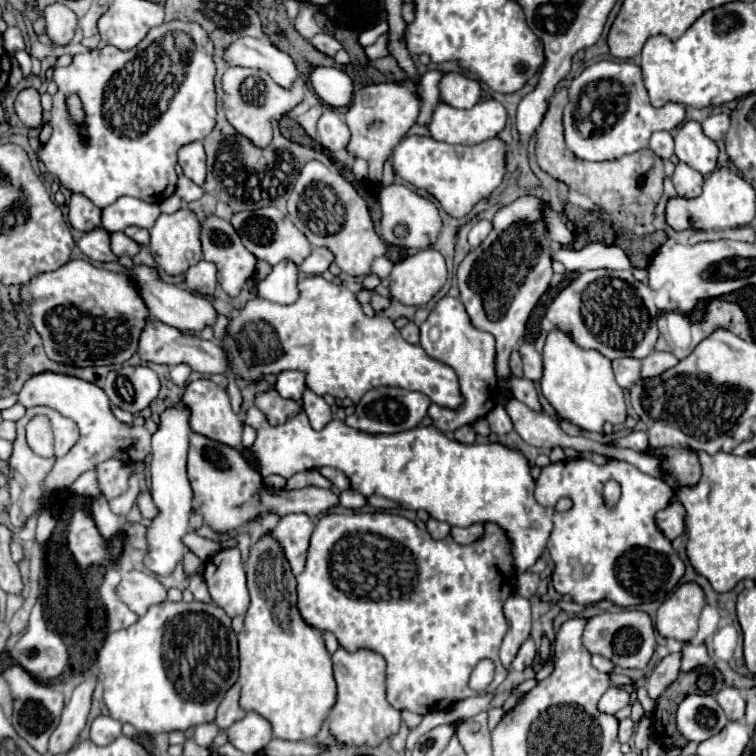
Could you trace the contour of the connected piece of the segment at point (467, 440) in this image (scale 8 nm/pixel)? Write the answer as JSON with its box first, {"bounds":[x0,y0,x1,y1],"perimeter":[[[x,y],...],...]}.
{"bounds":[454,426,476,444],"perimeter":[[[462,426],[462,428],[458,428],[458,430],[454,432],[454,436],[456,436],[456,440],[462,442],[462,444],[474,444],[474,440],[476,440],[476,432],[472,430],[472,426]]]}

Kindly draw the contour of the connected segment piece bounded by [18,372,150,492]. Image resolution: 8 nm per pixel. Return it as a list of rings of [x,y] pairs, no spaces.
[[[42,372],[42,374],[32,376],[24,384],[24,388],[18,396],[18,402],[24,408],[48,406],[48,408],[72,418],[76,422],[76,426],[80,428],[78,442],[72,446],[72,450],[66,456],[58,458],[56,464],[52,466],[52,470],[48,472],[48,476],[44,480],[44,488],[48,492],[68,488],[72,484],[70,480],[76,480],[76,474],[92,470],[96,464],[100,464],[112,456],[116,460],[124,460],[124,456],[126,456],[128,460],[124,460],[124,462],[132,464],[132,462],[144,460],[150,454],[150,432],[144,426],[128,426],[128,424],[120,422],[110,408],[110,400],[108,400],[106,392],[92,382],[74,378],[74,376],[54,374],[54,372]]]

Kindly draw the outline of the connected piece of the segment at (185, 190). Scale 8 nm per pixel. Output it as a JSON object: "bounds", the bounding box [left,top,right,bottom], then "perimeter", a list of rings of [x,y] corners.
{"bounds":[176,176,204,202],"perimeter":[[[180,176],[180,178],[178,178],[178,184],[176,184],[176,194],[178,194],[184,202],[192,202],[192,200],[198,200],[198,198],[204,194],[204,190],[202,190],[200,186],[196,186],[190,178]]]}

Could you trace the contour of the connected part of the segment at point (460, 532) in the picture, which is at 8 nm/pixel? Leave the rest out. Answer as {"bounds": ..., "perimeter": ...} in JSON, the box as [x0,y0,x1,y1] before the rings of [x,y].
{"bounds":[452,524,482,544],"perimeter":[[[472,524],[468,528],[452,528],[452,538],[458,544],[472,544],[482,536],[482,524]]]}

